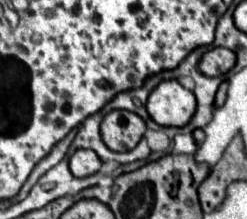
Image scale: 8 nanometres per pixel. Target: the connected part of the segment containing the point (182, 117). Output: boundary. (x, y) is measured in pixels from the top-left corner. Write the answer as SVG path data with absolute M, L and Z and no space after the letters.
M176 79L160 81L146 101L148 115L162 127L182 127L196 111L196 97Z

